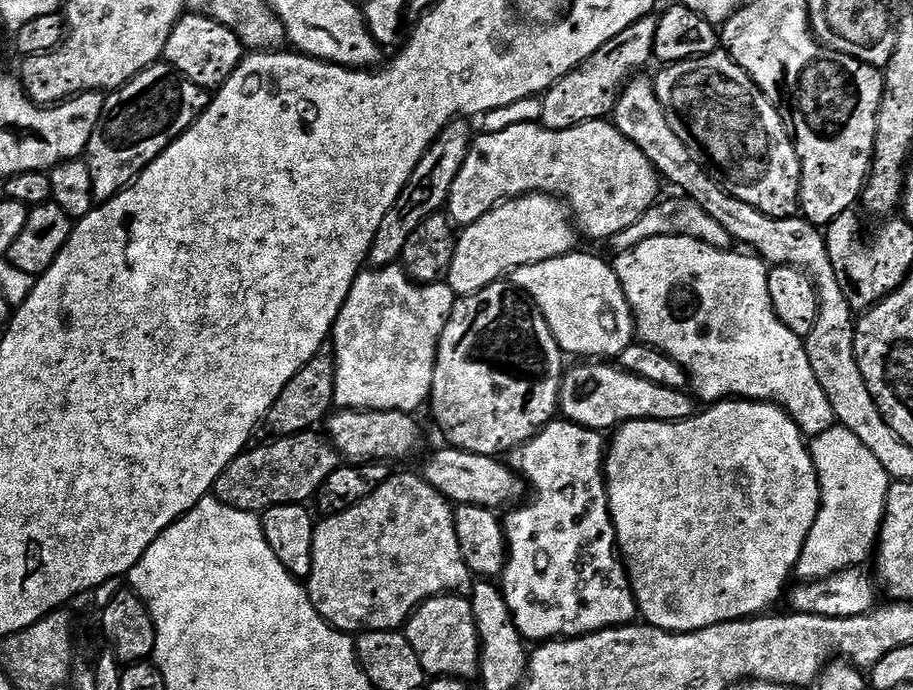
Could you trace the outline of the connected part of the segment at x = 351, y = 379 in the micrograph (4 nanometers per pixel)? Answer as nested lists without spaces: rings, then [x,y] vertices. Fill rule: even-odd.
[[[399,263],[361,271],[330,337],[336,358],[335,407],[409,414],[425,407],[432,394],[438,342],[457,299],[448,283],[418,284]]]

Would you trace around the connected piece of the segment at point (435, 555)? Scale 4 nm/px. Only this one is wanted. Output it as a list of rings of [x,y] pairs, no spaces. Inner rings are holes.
[[[420,474],[389,475],[388,481],[378,486],[370,498],[358,502],[354,510],[346,510],[337,516],[324,516],[314,530],[312,569],[306,578],[308,597],[314,610],[318,610],[327,624],[349,634],[365,630],[394,632],[403,629],[422,602],[435,596],[460,594],[471,589],[474,577],[458,546],[455,517],[449,500],[434,490],[434,486],[430,486]]]

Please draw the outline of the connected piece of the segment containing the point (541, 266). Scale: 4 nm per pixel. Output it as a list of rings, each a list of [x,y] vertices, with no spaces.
[[[577,250],[568,253],[567,256],[522,266],[517,272],[511,273],[510,280],[544,315],[544,321],[550,326],[561,352],[569,357],[618,358],[622,350],[626,350],[634,343],[636,321],[632,319],[632,308],[622,290],[615,267],[609,261],[607,264],[602,257],[591,256],[588,252]]]

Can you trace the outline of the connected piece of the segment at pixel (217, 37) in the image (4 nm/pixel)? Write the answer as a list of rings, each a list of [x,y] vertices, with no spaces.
[[[185,14],[180,17],[166,42],[163,59],[199,88],[216,90],[228,81],[230,74],[234,74],[245,55],[244,45],[226,26],[205,16]]]

